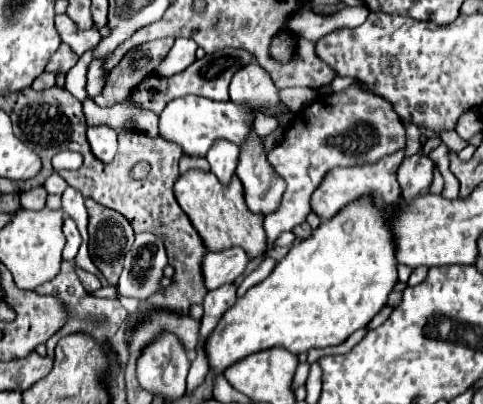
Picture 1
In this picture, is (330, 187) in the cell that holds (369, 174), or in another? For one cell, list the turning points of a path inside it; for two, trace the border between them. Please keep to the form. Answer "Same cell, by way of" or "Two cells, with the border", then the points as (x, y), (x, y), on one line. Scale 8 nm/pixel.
Same cell, by way of (350, 184)

